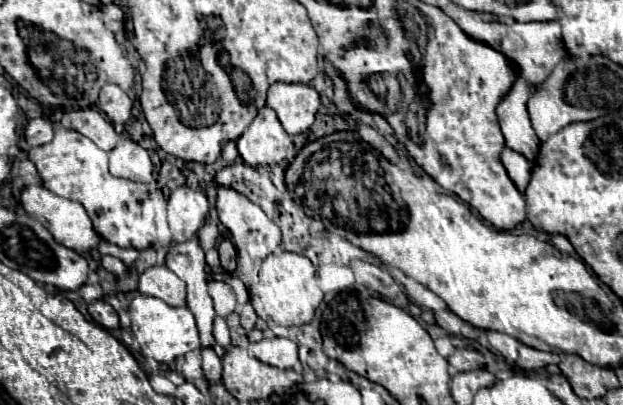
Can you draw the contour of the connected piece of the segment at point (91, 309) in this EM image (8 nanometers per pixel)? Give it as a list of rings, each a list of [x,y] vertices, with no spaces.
[[[92,301],[92,303],[88,303],[88,313],[98,325],[102,325],[106,329],[118,329],[120,327],[118,313],[106,301]]]

